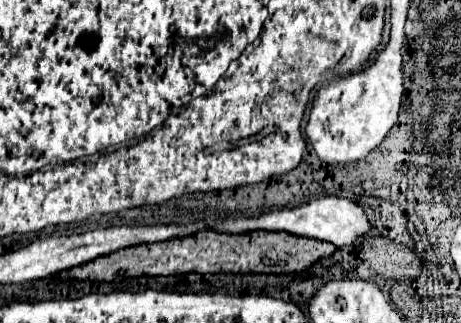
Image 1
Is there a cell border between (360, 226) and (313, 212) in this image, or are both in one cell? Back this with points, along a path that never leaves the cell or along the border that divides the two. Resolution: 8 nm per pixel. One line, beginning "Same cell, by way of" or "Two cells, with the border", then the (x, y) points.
Same cell, by way of (318, 219)

